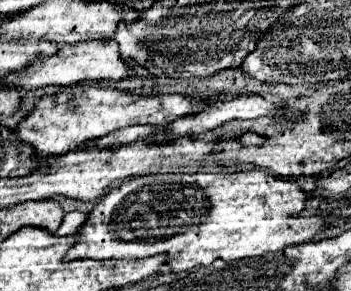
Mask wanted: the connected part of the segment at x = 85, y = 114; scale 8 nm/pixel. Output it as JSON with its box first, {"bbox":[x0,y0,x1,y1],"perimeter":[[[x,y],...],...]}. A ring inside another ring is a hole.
{"bbox":[17,86,203,156],"perimeter":[[[85,86],[73,90],[73,106],[55,102],[53,108],[35,108],[17,128],[17,136],[31,144],[39,156],[63,154],[79,148],[85,140],[107,136],[113,130],[133,126],[133,124],[153,124],[167,126],[175,118],[193,114],[203,108],[203,102],[181,96],[181,94],[159,94],[159,96],[133,96],[129,92],[119,92],[113,88],[93,88]]]}

